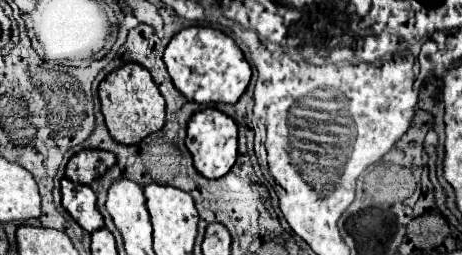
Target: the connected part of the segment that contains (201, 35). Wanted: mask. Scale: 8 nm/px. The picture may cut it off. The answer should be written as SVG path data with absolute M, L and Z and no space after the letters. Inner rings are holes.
M211 27L181 29L165 47L163 61L173 85L189 99L201 105L231 103L235 105L251 81L251 67L231 37Z

